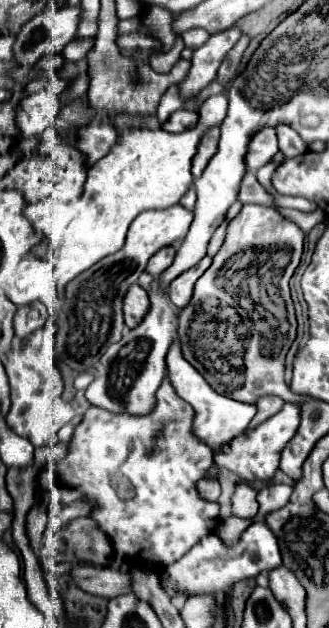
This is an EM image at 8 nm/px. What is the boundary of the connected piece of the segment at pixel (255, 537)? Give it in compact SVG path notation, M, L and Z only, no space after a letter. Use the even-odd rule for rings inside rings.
M253 523L249 525L243 535L237 539L237 543L227 545L221 537L211 535L203 537L199 545L189 549L177 563L171 563L167 567L167 573L161 575L163 587L173 595L175 591L185 591L185 595L197 595L197 593L223 593L233 583L257 577L261 571L271 571L281 565L281 551L277 537L265 523Z

